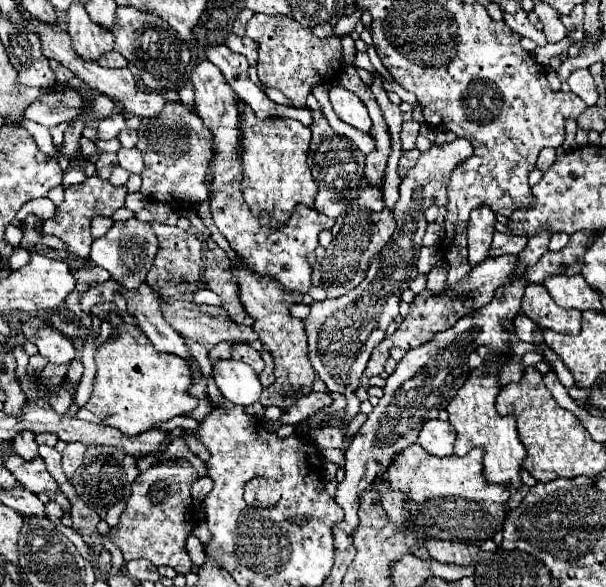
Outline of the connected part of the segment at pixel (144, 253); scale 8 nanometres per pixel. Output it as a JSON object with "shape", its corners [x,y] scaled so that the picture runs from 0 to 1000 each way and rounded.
{"shape":[[[216,370],[210,376],[190,376],[170,404],[157,407],[150,417],[147,441],[157,451],[177,458],[183,465],[183,475],[196,479],[206,492],[219,496],[233,482],[239,482],[239,472],[243,472],[246,458],[252,455],[252,441],[256,441],[259,428],[262,428],[262,411],[256,404],[252,383],[246,376],[229,376],[229,373]]]}

